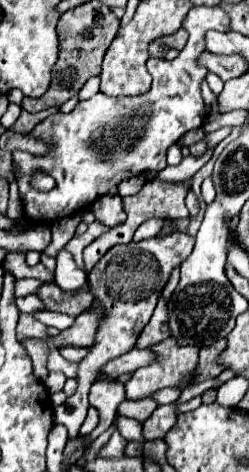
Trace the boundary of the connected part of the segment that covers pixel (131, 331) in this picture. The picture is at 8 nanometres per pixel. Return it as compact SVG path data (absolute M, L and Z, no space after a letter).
M179 231L163 235L163 237L143 239L139 243L131 241L127 245L115 245L99 259L99 263L89 273L87 283L93 293L91 307L99 307L103 311L103 319L99 319L95 343L89 347L87 357L83 361L79 361L79 367L77 367L79 385L77 385L75 395L71 395L63 405L53 409L55 421L69 429L69 437L75 437L79 433L81 423L85 421L85 415L89 409L87 395L89 395L89 389L95 383L101 367L107 361L133 349L139 333L143 331L143 327L147 325L147 321L153 315L153 309L161 297L163 287L167 285L167 281L171 277L171 271L175 267L179 267L191 255L193 245L195 245L195 237L191 237L187 233L179 233Z

